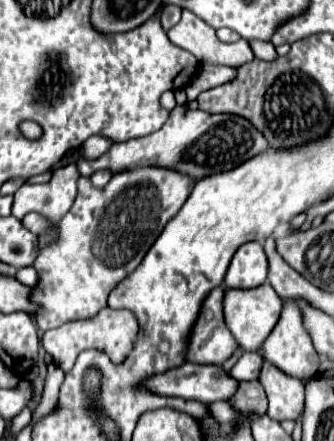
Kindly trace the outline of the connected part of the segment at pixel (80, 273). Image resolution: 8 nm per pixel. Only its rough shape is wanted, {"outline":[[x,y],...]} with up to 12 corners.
{"outline":[[166,168],[80,178],[34,262],[40,330],[92,318],[188,198]]}

